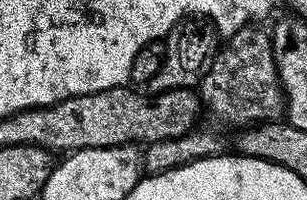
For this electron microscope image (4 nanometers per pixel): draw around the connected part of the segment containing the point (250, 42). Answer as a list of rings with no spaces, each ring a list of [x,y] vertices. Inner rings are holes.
[[[261,25],[239,29],[224,40],[225,48],[213,59],[213,64],[201,79],[201,102],[217,119],[230,123],[233,129],[244,129],[254,123],[273,121],[282,114],[283,92],[277,62],[273,56],[270,32]]]

